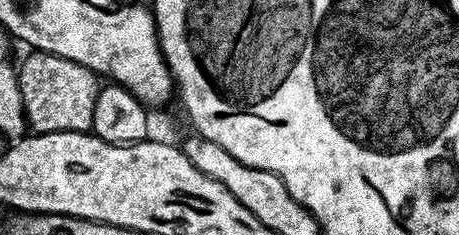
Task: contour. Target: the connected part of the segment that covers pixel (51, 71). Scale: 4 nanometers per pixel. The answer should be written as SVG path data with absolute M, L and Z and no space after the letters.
M32 51L17 68L19 89L23 95L26 123L32 133L40 132L91 132L93 106L101 80L85 64L78 64L48 52Z

